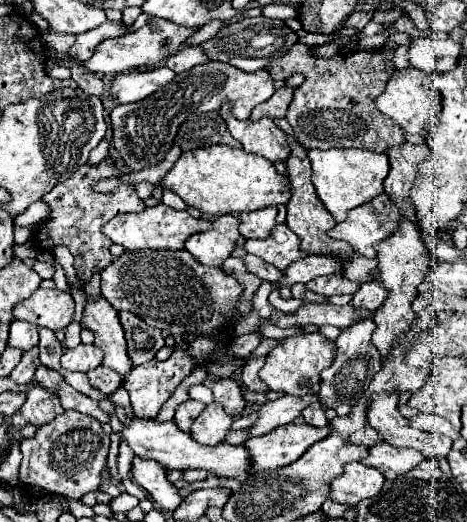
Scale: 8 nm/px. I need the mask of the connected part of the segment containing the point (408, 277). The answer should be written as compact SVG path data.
M404 215L400 219L400 229L380 241L376 245L376 259L378 259L378 283L382 283L388 291L388 297L384 305L378 309L378 313L372 317L376 323L376 331L372 333L372 343L378 347L382 357L388 357L390 349L394 347L394 341L398 341L398 333L404 333L404 329L410 329L414 323L414 311L412 301L416 299L418 291L416 287L422 283L426 271L430 269L430 249L420 239L420 233L412 221L408 221Z

